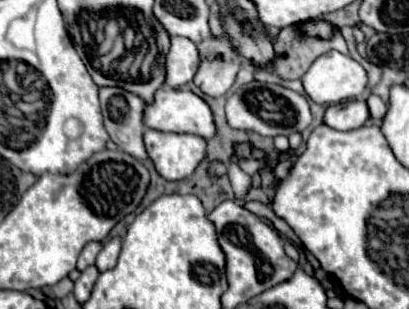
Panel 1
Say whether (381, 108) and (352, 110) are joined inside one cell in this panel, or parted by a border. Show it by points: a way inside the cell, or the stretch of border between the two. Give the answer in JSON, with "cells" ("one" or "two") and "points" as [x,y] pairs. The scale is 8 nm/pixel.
{"cells":"two","points":[[365,98],[369,106],[371,118]]}

